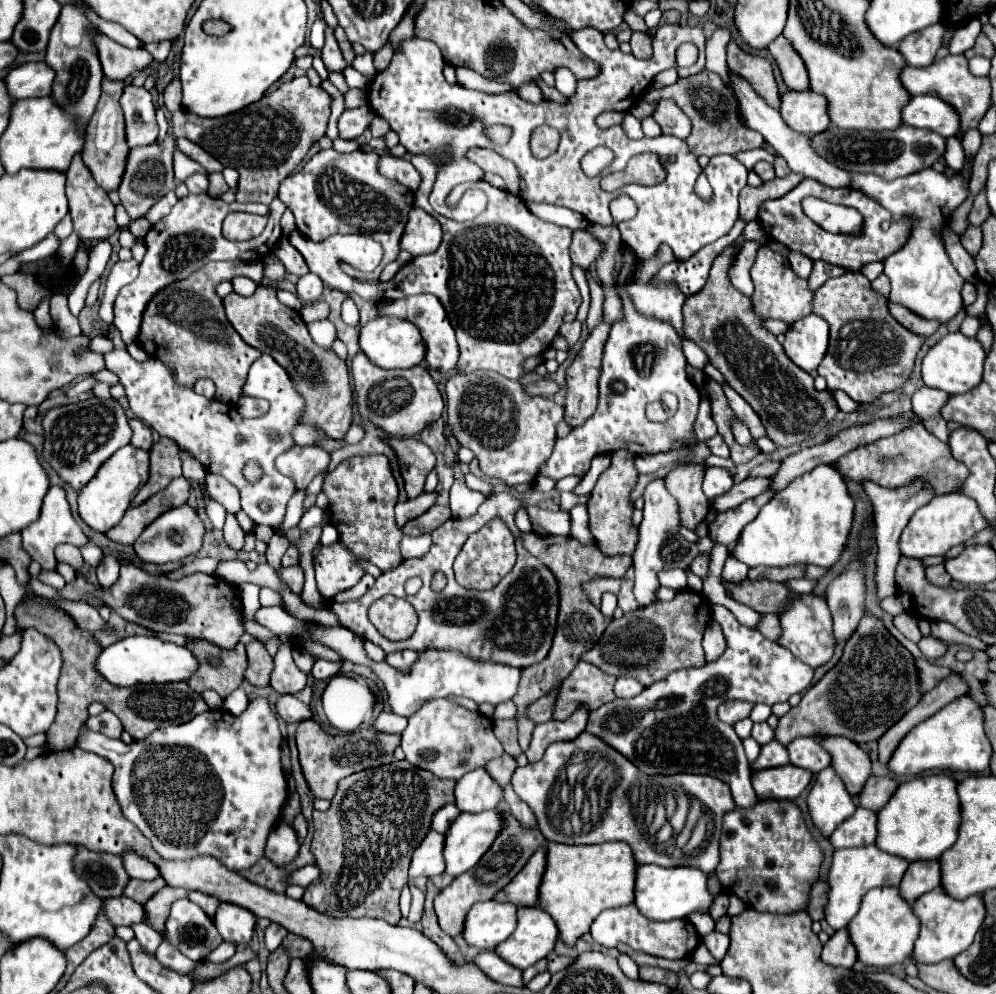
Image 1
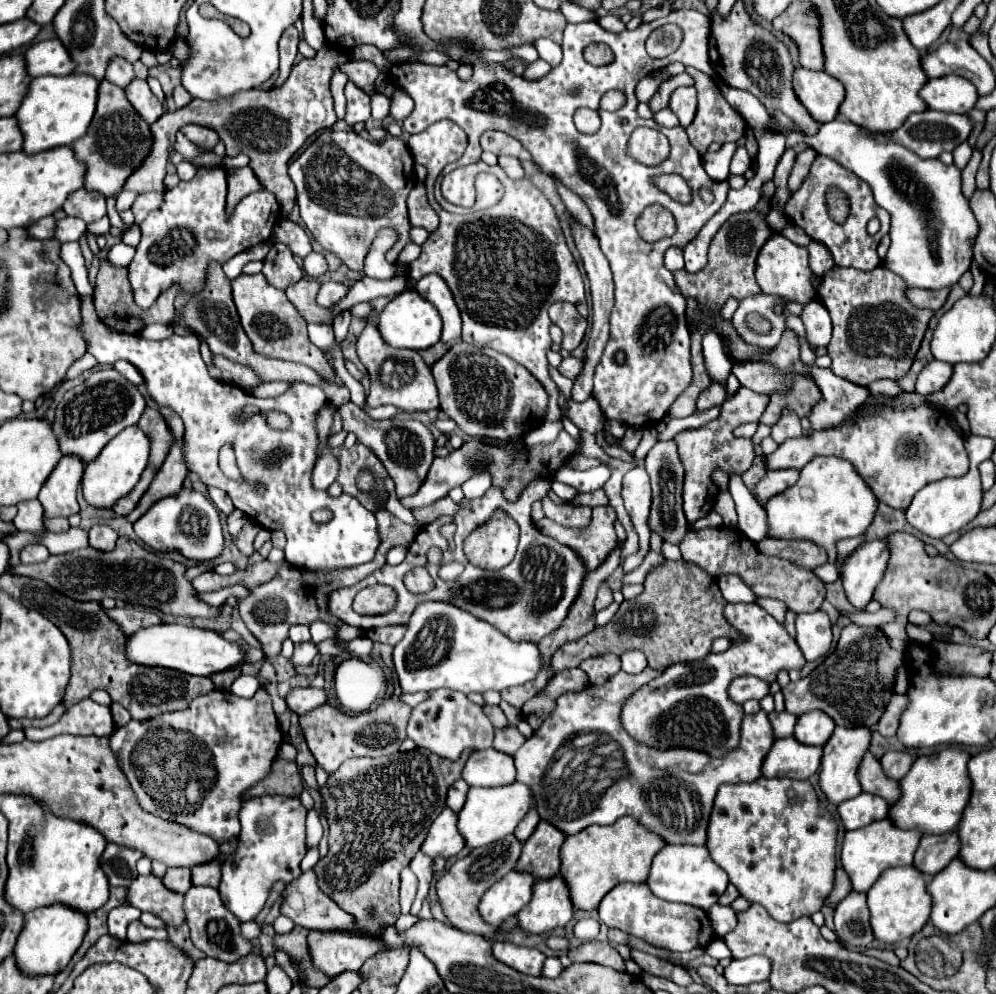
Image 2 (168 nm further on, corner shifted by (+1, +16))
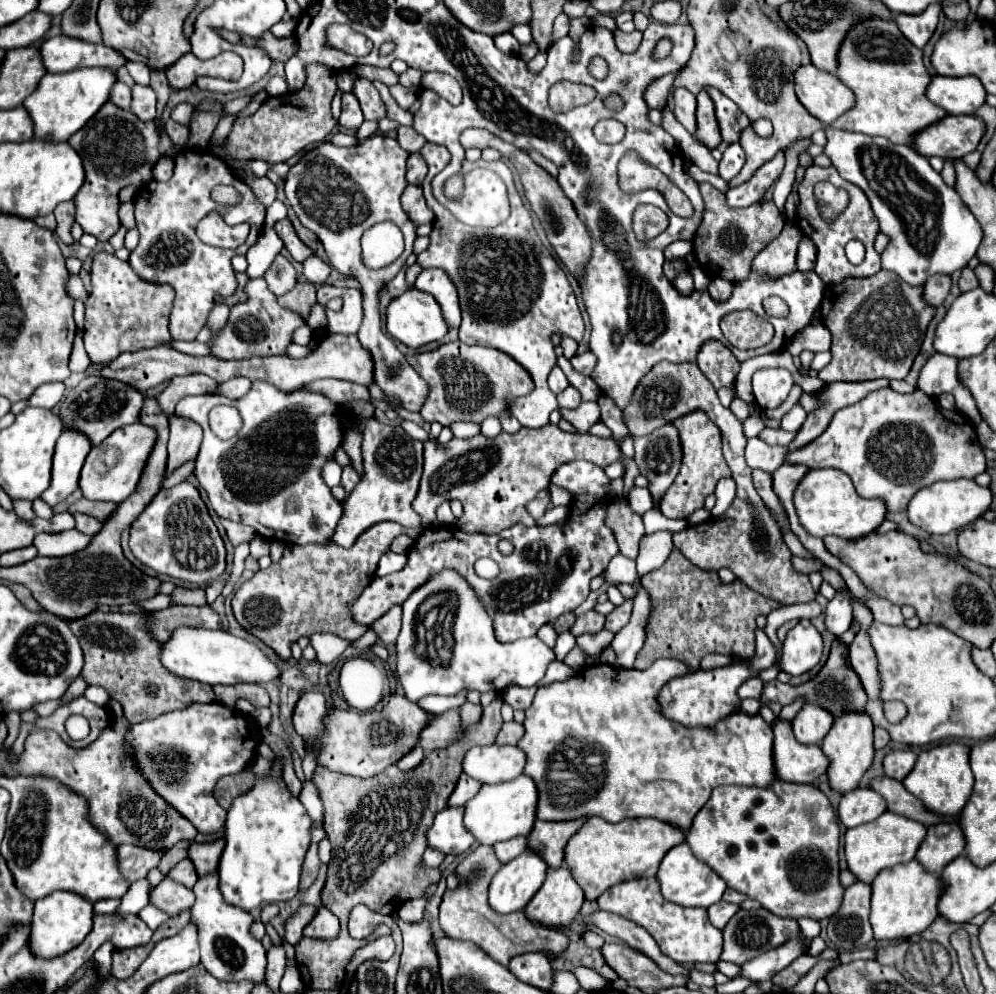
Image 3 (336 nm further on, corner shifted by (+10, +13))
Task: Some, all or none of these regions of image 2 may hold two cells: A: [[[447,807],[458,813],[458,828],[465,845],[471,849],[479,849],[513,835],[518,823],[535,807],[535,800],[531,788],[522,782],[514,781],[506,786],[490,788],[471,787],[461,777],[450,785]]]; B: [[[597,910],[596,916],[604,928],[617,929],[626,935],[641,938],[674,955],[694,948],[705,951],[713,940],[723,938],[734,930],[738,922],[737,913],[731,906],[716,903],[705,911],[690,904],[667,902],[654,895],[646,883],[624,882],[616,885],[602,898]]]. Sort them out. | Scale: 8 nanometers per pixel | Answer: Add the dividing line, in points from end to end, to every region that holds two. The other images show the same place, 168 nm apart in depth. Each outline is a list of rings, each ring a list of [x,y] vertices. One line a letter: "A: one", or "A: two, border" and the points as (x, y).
A: two, border (470, 786), (467, 789), (465, 801), (458, 813)
B: two, border (707, 911), (706, 913), (711, 925), (720, 937)

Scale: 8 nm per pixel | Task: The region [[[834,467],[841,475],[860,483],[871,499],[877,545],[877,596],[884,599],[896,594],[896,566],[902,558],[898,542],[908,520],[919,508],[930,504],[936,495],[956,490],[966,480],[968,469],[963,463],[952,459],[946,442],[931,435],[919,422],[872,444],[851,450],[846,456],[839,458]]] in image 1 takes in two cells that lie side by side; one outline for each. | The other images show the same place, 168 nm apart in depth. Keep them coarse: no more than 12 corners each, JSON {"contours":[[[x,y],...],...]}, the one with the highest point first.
{"contours":[[[919,422],[851,450],[834,467],[897,488],[924,478],[936,495],[968,475]],[[924,478],[861,485],[873,505],[878,598],[897,593],[902,531],[936,498]]]}

